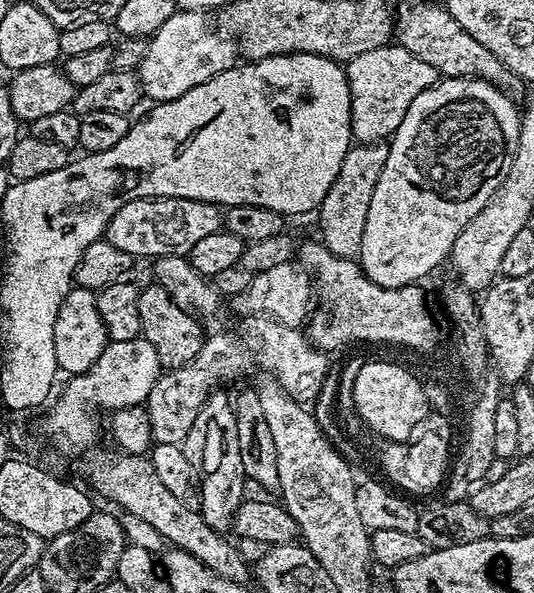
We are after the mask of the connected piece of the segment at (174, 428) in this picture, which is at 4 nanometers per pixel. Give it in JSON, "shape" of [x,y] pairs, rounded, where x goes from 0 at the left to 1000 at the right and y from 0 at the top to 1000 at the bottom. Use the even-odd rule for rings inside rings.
{"shape":[[[391,563],[363,609],[348,617],[316,621],[305,627],[277,664],[270,691],[279,707],[283,734],[290,749],[343,749],[371,700],[371,693],[404,651],[419,649],[457,634],[472,619],[476,605],[431,565]]]}

